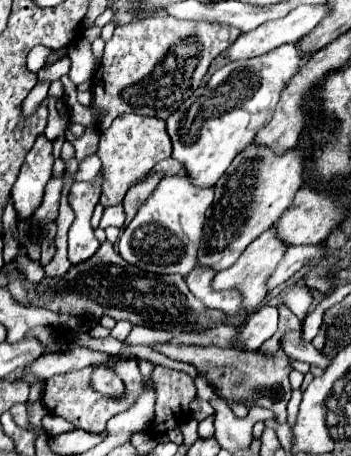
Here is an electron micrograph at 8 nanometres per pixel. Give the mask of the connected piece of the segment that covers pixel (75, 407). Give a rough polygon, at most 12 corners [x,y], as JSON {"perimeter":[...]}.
{"perimeter":[[136,361],[118,363],[122,397],[90,385],[92,367],[50,377],[44,403],[88,433],[102,433],[142,391]]}

